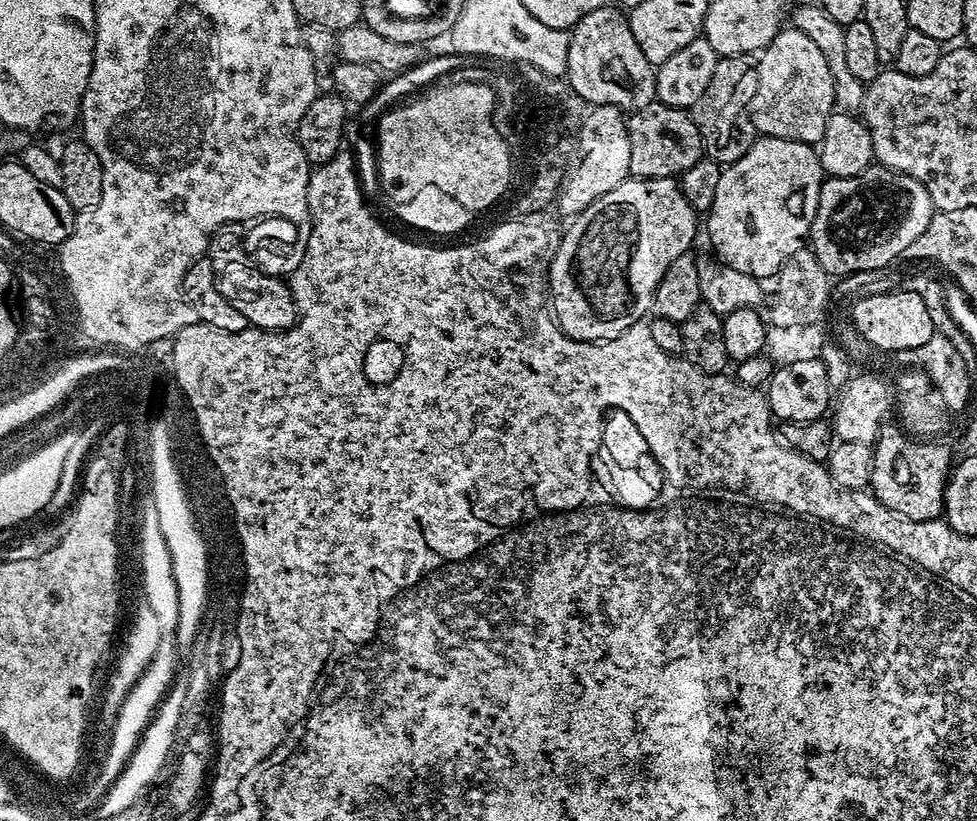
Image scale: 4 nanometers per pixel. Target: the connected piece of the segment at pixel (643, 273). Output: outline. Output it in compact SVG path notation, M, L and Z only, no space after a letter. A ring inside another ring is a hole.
M671 176L666 178L646 178L645 180L639 178L626 179L618 186L614 186L614 190L602 194L602 198L590 202L590 206L586 206L586 210L582 210L578 215L571 217L569 224L572 225L563 229L560 245L554 254L552 265L548 268L550 308L560 329L575 340L603 342L613 340L615 336L622 334L630 326L641 323L649 315L652 299L658 290L658 282L662 282L662 274L666 274L666 269L670 267L670 262L674 262L674 258L685 255L691 249L688 247L691 246L692 239L696 236L696 220L698 220L698 213L690 206L690 202L682 194L679 183Z

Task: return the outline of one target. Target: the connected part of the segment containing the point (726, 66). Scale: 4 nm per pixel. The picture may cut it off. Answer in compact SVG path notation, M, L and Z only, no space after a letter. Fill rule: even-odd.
M751 52L719 57L714 66L714 74L706 85L706 91L690 110L692 121L698 126L698 134L702 134L704 155L718 161L721 166L738 162L738 158L742 158L742 154L746 154L746 150L750 150L750 146L758 138L752 123L740 124L740 119L743 116L745 119L749 111L758 86L757 63L757 57Z

